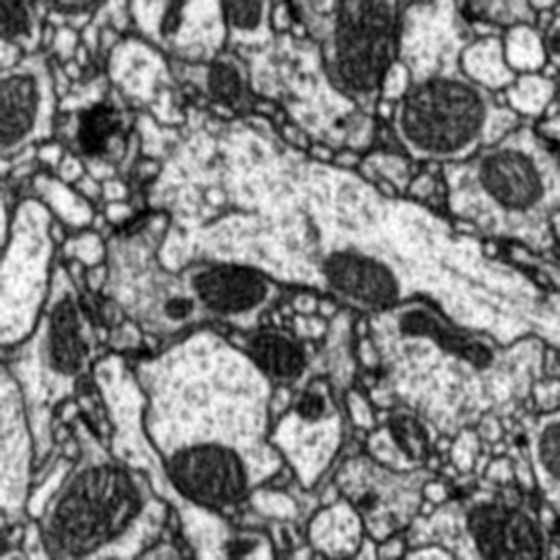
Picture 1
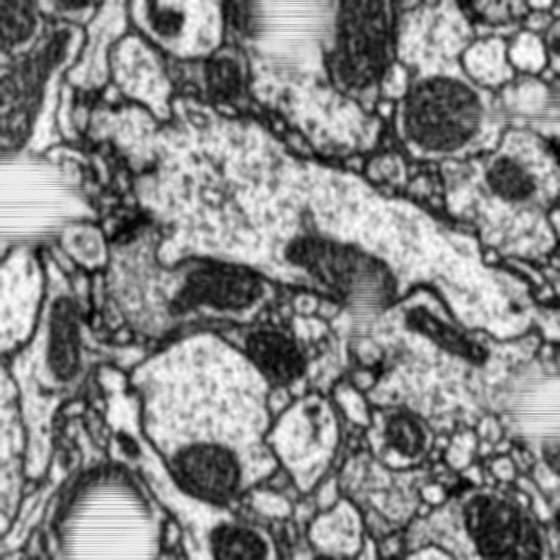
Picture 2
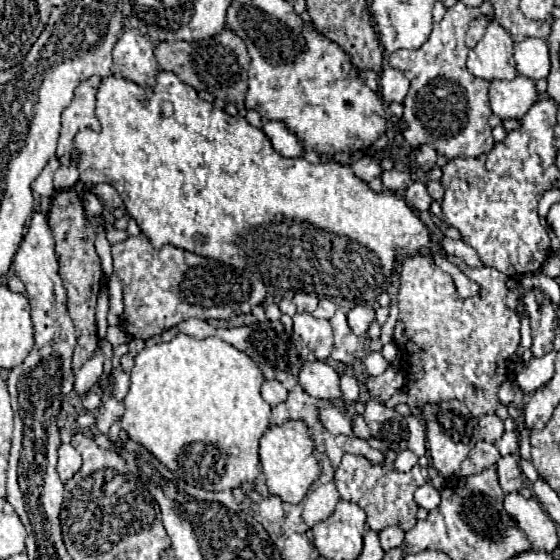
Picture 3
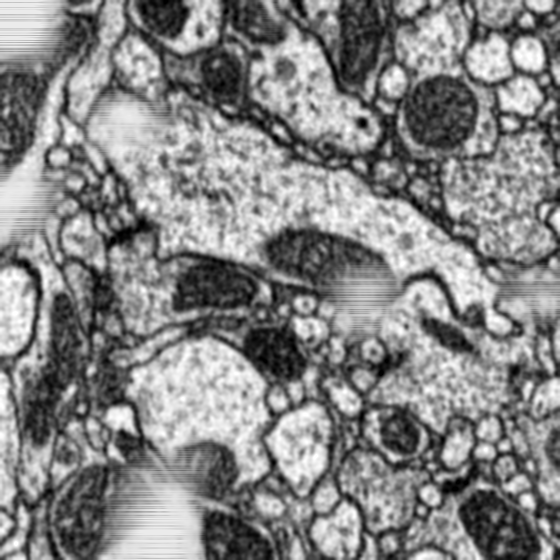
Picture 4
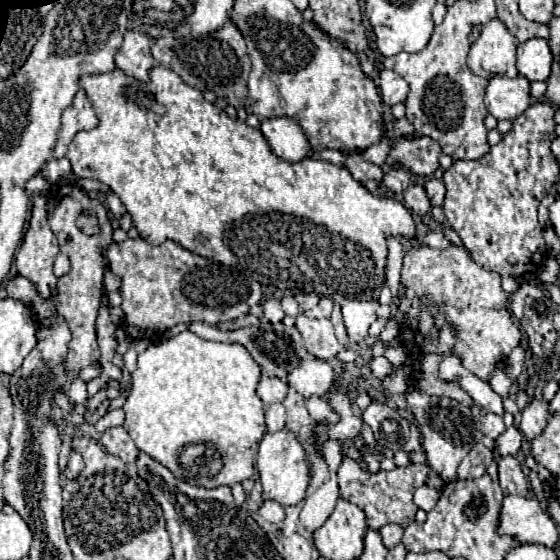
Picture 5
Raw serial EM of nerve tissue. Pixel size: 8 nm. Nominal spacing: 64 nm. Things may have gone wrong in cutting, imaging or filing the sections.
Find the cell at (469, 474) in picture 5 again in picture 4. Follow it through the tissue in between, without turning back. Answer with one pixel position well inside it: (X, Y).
(485, 451)

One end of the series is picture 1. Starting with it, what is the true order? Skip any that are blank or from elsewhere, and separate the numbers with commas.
1, 2, 4, 3, 5

